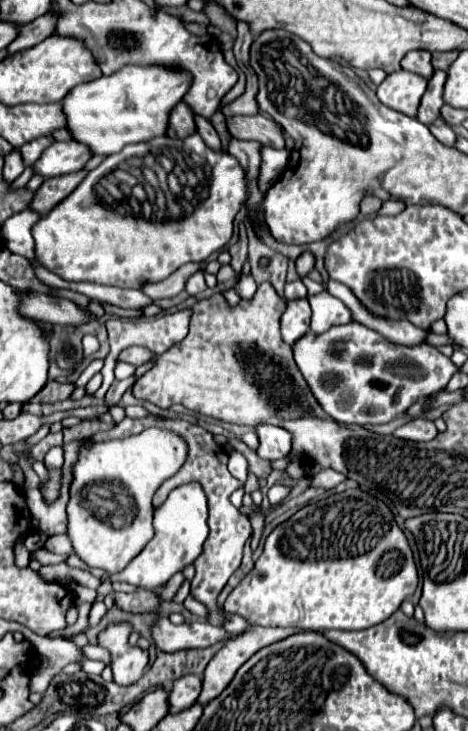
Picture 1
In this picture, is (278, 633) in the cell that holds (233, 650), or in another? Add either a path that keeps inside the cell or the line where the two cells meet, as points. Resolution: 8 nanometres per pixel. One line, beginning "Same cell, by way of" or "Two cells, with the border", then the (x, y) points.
Same cell, by way of (256, 637)

